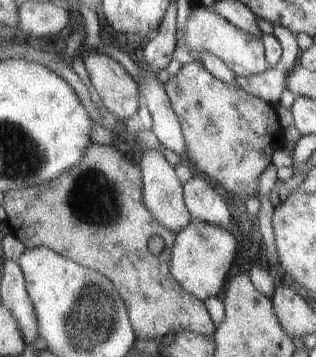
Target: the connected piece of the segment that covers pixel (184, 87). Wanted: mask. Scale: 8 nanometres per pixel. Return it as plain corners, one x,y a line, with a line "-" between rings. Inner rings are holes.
199,59
184,64
165,84
165,89
186,139
186,160
206,174
221,192
231,193
243,203
249,196
254,196
256,185
273,164
276,151
285,148
283,128
278,113
274,111
277,105
251,96
242,87
232,87
217,79

